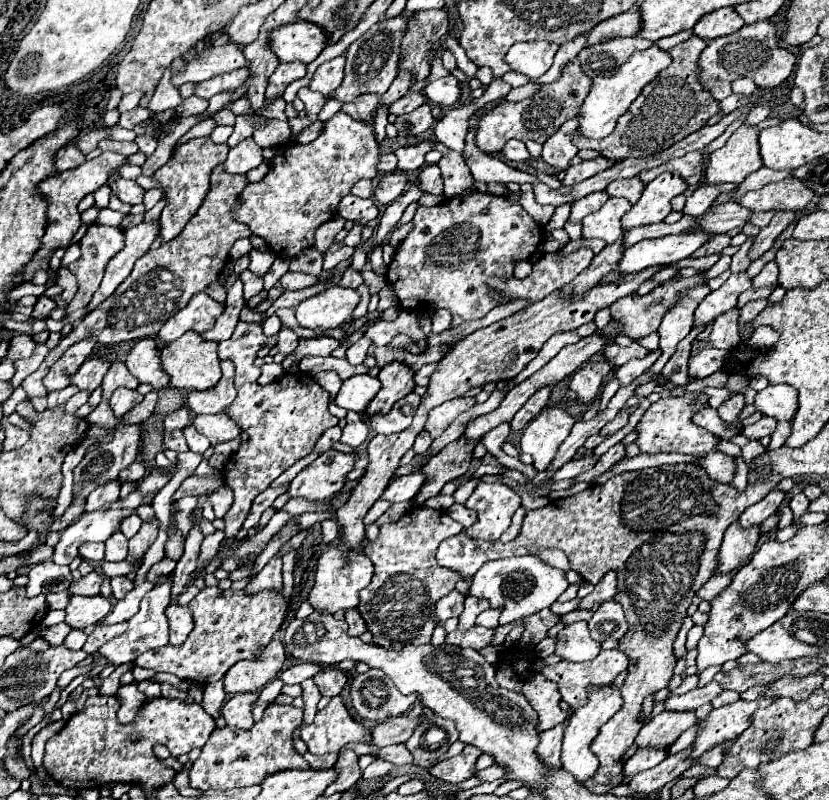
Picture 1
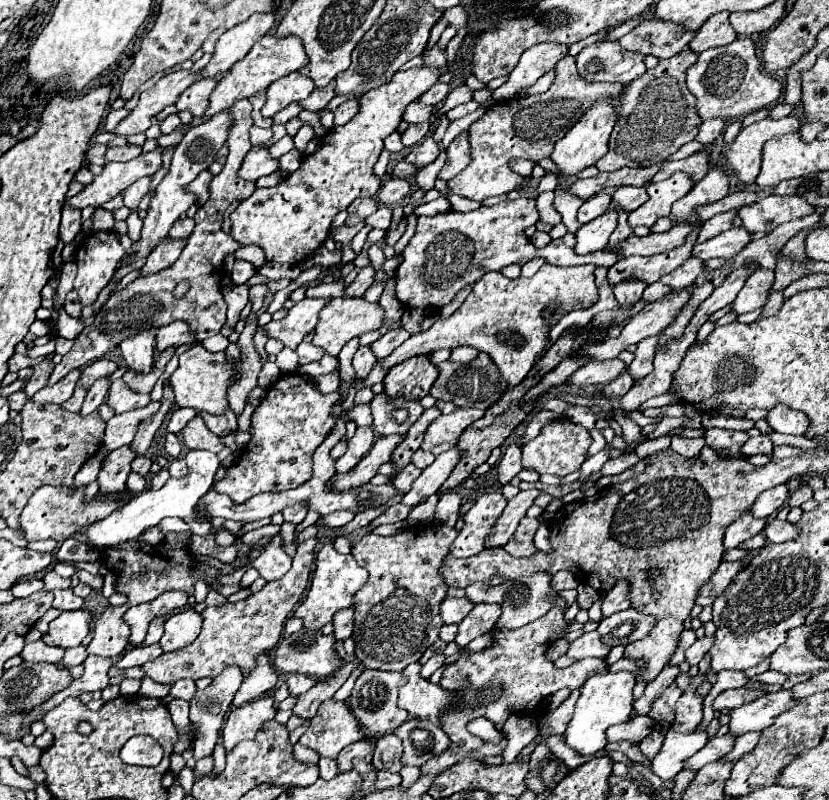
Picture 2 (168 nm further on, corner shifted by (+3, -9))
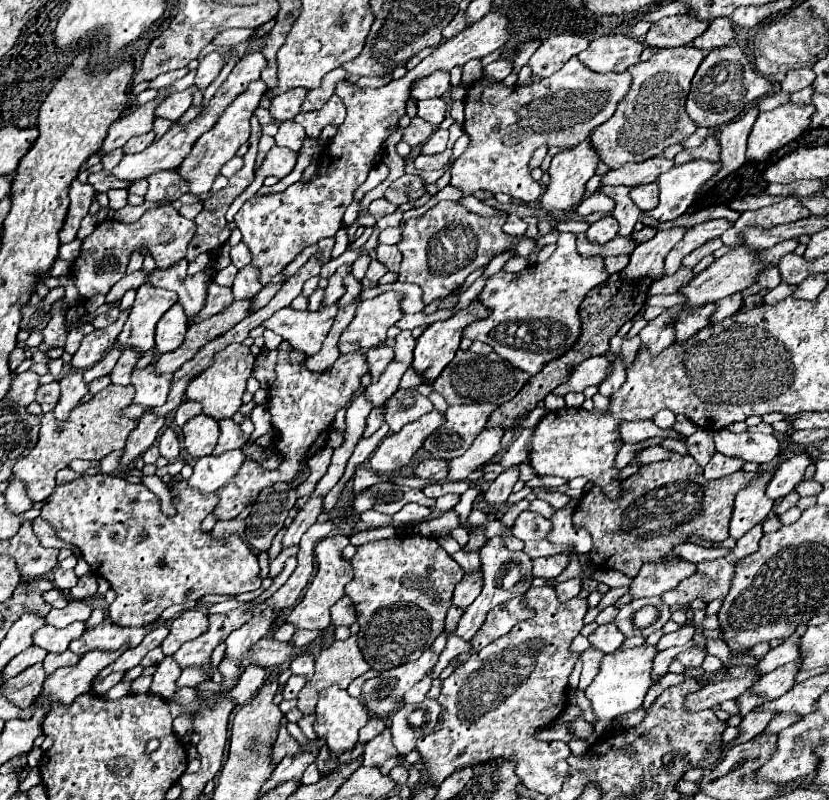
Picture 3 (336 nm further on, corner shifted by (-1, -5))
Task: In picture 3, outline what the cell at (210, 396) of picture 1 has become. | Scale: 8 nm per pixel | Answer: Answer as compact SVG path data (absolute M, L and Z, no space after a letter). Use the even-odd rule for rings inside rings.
M223 419L223 421L217 421L217 423L219 423L219 429L221 429L221 437L219 437L219 443L213 449L213 453L241 449L243 443L249 439L233 419Z

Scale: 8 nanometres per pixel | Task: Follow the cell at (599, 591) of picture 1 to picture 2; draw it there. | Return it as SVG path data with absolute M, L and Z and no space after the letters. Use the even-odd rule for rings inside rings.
M621 579L609 593L605 593L605 597L601 601L603 601L603 605L601 605L603 615L613 615L617 611L629 609L631 607L631 601L629 601L629 581Z

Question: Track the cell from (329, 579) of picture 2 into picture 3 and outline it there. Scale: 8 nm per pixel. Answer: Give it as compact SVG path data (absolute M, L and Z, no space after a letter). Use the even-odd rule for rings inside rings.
M341 533L331 535L331 537L317 543L317 549L315 549L315 557L319 563L317 575L311 581L311 585L307 587L301 603L297 603L295 609L291 609L291 613L287 615L287 623L295 625L297 629L327 629L327 625L331 623L329 609L331 609L331 605L335 605L345 595L345 585L353 579L353 571L355 571L351 561L343 559L343 555L341 555L345 545L349 545L349 537L341 535Z

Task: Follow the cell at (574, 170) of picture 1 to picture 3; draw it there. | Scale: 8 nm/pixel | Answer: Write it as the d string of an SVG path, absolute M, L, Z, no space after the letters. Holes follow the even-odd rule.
M663 155L641 161L641 163L627 163L615 171L607 171L601 177L601 185L625 185L625 187L637 187L643 183L653 183L661 173L669 171L675 163L665 159Z

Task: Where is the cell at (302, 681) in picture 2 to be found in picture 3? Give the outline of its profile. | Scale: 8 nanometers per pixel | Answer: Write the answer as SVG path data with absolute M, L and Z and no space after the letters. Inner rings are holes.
M307 653L295 657L295 659L291 661L291 671L293 671L293 675L303 675L303 677L307 677L307 681L311 681L311 673L315 671L315 667L313 667L313 657L307 655Z

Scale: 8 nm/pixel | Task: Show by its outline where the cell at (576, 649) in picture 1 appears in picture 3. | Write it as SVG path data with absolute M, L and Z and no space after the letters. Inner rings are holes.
M607 623L607 625L601 625L597 627L591 635L589 635L589 641L591 641L591 647L593 649L599 649L603 653L611 653L615 651L621 643L623 643L623 633L619 633L617 625L615 623Z

